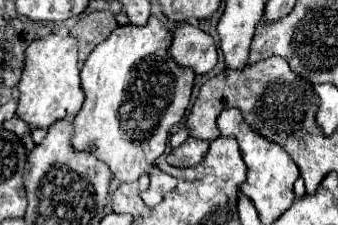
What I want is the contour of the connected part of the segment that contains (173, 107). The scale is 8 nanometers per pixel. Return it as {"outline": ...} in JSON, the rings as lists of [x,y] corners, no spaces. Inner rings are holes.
{"outline":[[[150,16],[146,26],[116,26],[110,38],[94,48],[94,52],[88,56],[80,70],[86,100],[78,116],[74,118],[74,148],[90,150],[96,158],[110,166],[114,178],[122,182],[132,182],[138,180],[142,174],[152,174],[151,187],[141,194],[142,200],[145,199],[144,203],[150,207],[159,204],[164,193],[177,186],[177,180],[170,174],[154,170],[154,162],[156,158],[160,158],[160,154],[164,154],[164,144],[170,128],[178,126],[184,118],[194,84],[194,72],[170,60],[170,40],[170,30],[158,16]]]}

